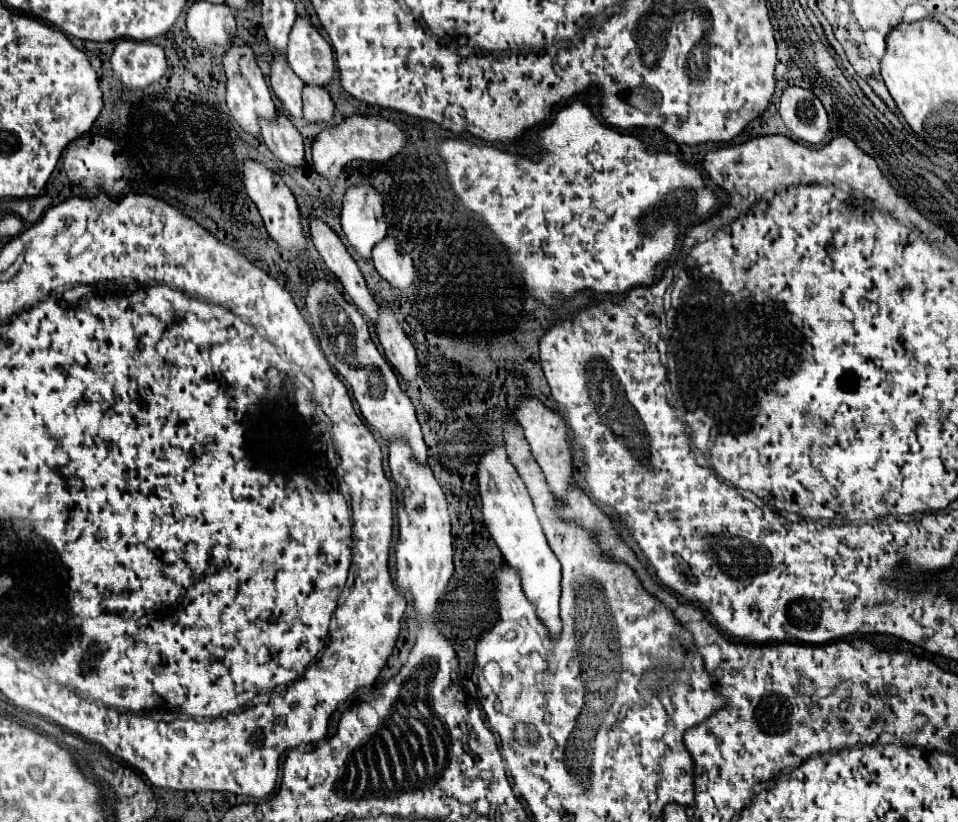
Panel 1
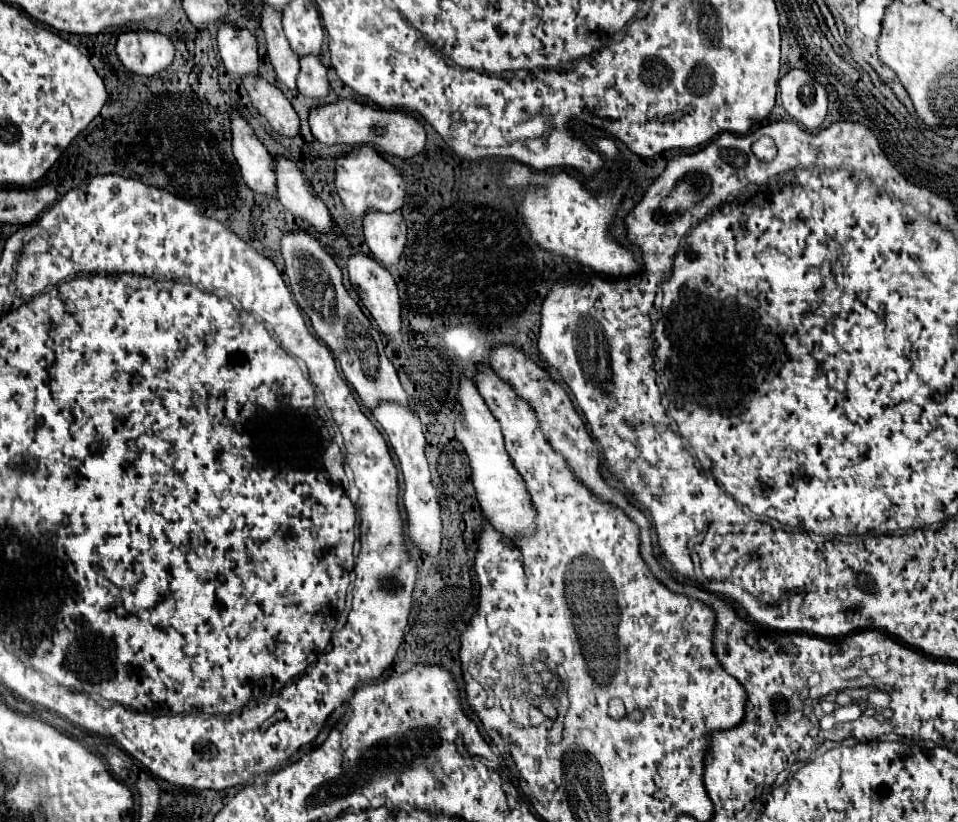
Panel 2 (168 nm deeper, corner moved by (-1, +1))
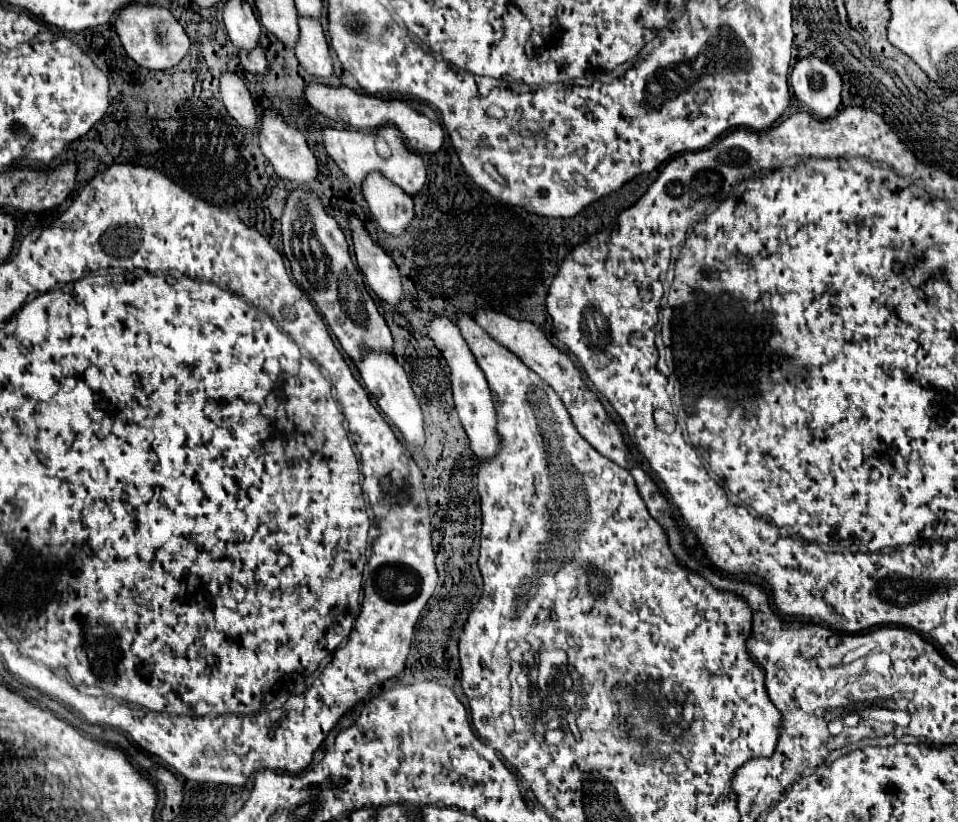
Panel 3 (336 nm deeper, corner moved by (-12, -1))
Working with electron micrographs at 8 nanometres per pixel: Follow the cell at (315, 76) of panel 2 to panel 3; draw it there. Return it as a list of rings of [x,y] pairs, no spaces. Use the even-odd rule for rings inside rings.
[[[298,17],[298,19],[300,19],[300,41],[296,43],[296,57],[306,73],[310,73],[316,79],[328,79],[332,75],[332,57],[322,25],[320,21],[312,21],[310,17]]]

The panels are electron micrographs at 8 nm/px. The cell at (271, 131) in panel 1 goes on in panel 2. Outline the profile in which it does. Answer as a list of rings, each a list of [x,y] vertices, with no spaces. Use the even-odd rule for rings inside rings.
[[[245,79],[245,89],[251,97],[253,107],[267,119],[271,129],[285,139],[299,135],[299,117],[287,97],[265,79]]]

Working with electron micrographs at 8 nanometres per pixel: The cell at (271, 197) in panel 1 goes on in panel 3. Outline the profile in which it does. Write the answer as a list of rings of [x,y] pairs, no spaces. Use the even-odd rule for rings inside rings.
[[[238,73],[220,75],[220,97],[226,111],[246,129],[254,129],[258,123],[258,109],[252,101],[242,77]]]

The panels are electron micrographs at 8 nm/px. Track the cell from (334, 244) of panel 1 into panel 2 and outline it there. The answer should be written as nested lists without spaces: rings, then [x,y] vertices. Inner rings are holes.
[[[285,157],[275,159],[277,173],[277,193],[279,203],[291,211],[295,217],[301,217],[315,233],[335,235],[331,215],[323,201],[317,197],[303,173]]]

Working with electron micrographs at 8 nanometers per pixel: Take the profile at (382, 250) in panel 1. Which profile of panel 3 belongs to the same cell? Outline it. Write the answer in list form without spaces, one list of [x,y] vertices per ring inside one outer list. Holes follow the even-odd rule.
[[[370,173],[370,177],[364,179],[362,193],[374,219],[388,235],[398,237],[408,229],[414,219],[414,203],[404,189],[392,185],[392,181],[378,173]]]

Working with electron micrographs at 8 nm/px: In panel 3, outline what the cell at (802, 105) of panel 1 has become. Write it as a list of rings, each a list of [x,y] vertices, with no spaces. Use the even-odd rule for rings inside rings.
[[[810,55],[802,57],[790,75],[796,99],[818,119],[828,119],[841,104],[840,73],[826,61]]]

